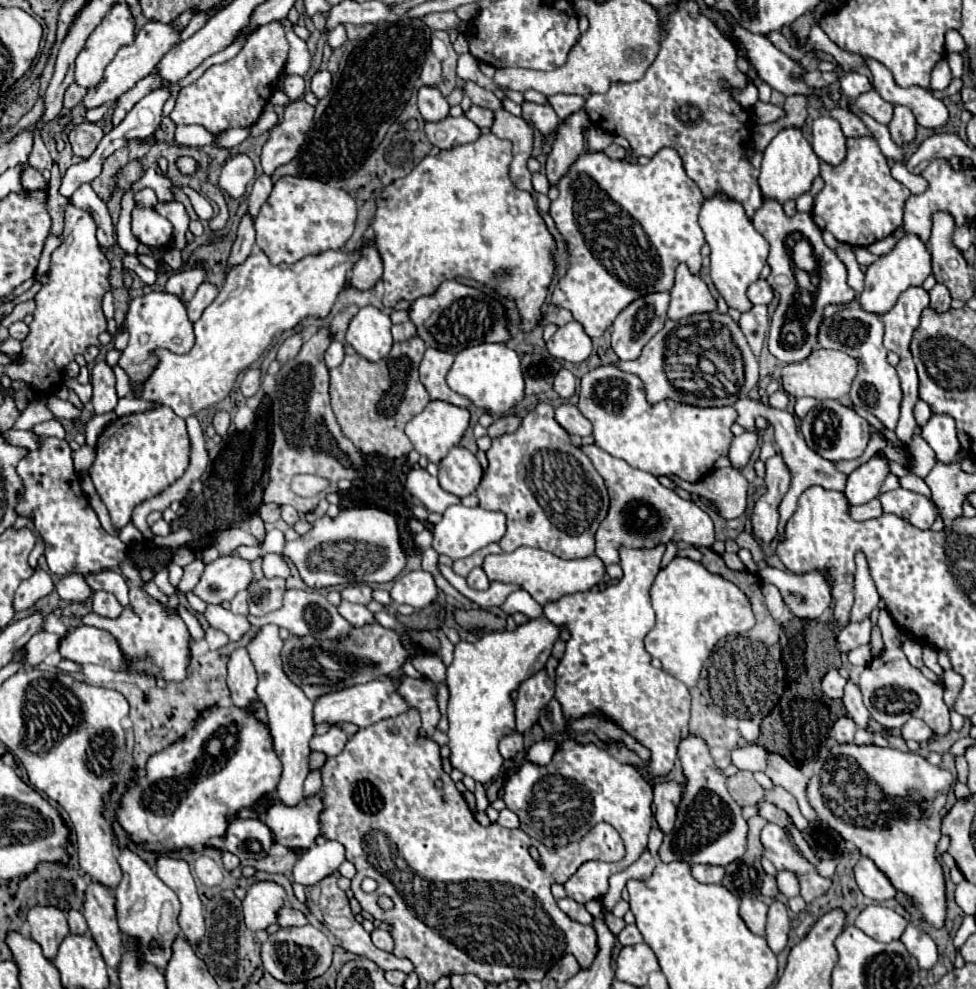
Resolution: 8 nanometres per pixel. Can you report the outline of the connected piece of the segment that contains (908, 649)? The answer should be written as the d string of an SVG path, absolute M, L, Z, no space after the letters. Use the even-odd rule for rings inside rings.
M905 641L905 643L903 643L903 651L905 651L905 655L907 655L907 659L909 659L911 665L915 665L915 667L919 667L919 669L925 669L925 665L923 665L923 661L921 661L921 645L919 645L919 643L915 643L915 641Z

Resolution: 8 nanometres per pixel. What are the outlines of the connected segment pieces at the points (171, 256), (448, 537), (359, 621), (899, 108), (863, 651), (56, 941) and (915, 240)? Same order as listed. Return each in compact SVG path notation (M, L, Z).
M169 249L165 255L163 255L163 261L173 269L181 269L183 267L183 257L181 257L181 251L179 249Z
M451 505L443 513L443 519L433 527L433 549L437 553L449 555L451 559L463 559L487 547L489 543L497 543L503 535L505 535L505 515L501 511Z
M343 601L339 605L339 613L355 627L363 627L363 625L369 625L369 623L377 623L375 621L375 615L365 607L365 605L355 605L355 603L347 603Z
M895 105L893 119L889 123L889 131L891 131L891 137L895 139L895 143L899 143L901 147L911 143L911 139L915 137L915 127L917 127L917 121L915 121L915 115L911 113L911 109L903 107L903 105Z
M869 645L867 647L857 647L855 651L851 651L849 655L849 661L855 666L867 666L867 662L871 662L873 659L871 653L869 653Z
M33 907L29 911L27 923L31 925L31 937L41 945L43 955L53 961L61 941L69 935L65 913L55 907Z
M903 235L895 249L883 257L879 257L873 265L869 265L865 273L865 289L859 295L859 303L865 311L875 315L885 315L897 303L899 295L909 287L921 287L923 281L931 275L931 253L927 245L915 235Z

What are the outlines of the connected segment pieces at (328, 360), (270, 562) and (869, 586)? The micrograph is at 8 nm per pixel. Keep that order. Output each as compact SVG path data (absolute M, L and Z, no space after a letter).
M333 341L329 347L327 347L327 351L325 351L325 365L331 369L331 367L339 367L339 363L343 361L343 345L341 343L337 343L337 341Z
M265 555L263 557L263 573L267 579L273 579L273 577L289 577L289 567L285 563L285 559L281 555Z
M863 553L855 557L857 561L857 573L855 573L855 605L851 609L851 621L865 621L871 611L879 603L879 595L875 591L875 585L871 583L871 575L867 571L867 559Z

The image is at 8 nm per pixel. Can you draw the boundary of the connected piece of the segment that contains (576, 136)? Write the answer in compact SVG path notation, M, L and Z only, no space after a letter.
M579 111L579 115L571 115L571 119L567 119L559 125L553 149L547 157L547 179L549 179L551 187L555 187L559 183L559 179L569 171L569 167L583 153L583 149L585 149L583 129L589 125L591 125L591 121L585 111Z

